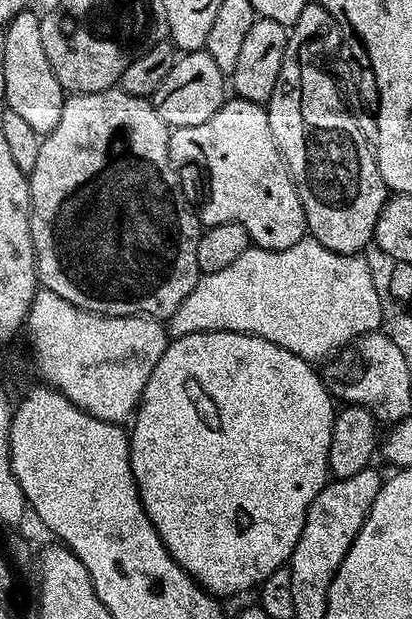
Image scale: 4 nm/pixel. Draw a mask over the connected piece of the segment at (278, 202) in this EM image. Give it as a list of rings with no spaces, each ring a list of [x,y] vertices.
[[[236,97],[225,102],[224,106],[218,109],[218,113],[214,113],[214,117],[210,117],[210,121],[202,121],[202,125],[186,125],[185,127],[171,128],[168,136],[168,148],[170,149],[170,157],[173,164],[193,163],[196,167],[204,170],[204,179],[208,182],[208,192],[204,195],[204,204],[198,207],[200,222],[204,227],[213,227],[214,225],[222,225],[223,223],[237,223],[242,225],[242,229],[246,229],[249,240],[255,246],[266,249],[267,251],[281,251],[282,249],[290,249],[290,245],[298,245],[298,241],[305,238],[308,226],[306,225],[306,217],[302,209],[302,201],[298,197],[298,189],[294,185],[294,181],[288,172],[288,166],[284,164],[282,153],[278,149],[278,145],[274,141],[274,133],[270,133],[270,121],[268,120],[268,112],[263,106],[254,101],[246,101],[245,99]]]

